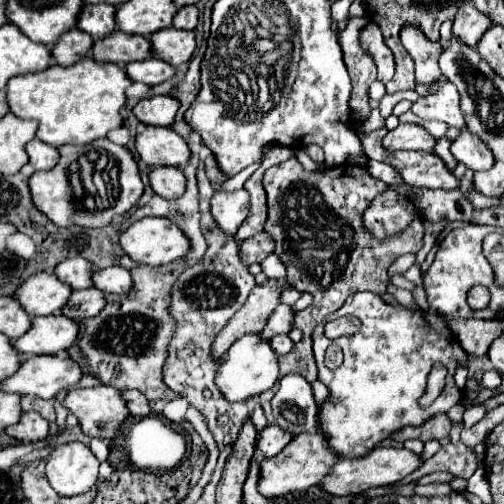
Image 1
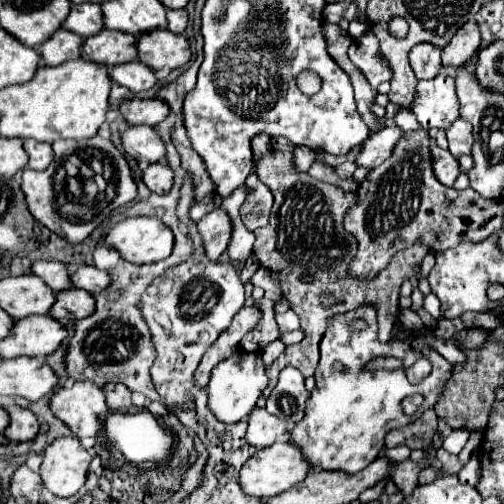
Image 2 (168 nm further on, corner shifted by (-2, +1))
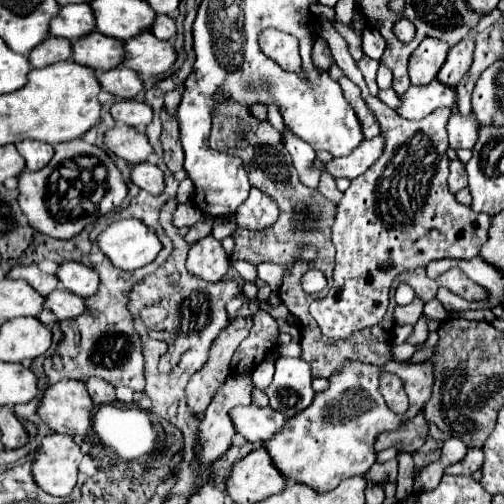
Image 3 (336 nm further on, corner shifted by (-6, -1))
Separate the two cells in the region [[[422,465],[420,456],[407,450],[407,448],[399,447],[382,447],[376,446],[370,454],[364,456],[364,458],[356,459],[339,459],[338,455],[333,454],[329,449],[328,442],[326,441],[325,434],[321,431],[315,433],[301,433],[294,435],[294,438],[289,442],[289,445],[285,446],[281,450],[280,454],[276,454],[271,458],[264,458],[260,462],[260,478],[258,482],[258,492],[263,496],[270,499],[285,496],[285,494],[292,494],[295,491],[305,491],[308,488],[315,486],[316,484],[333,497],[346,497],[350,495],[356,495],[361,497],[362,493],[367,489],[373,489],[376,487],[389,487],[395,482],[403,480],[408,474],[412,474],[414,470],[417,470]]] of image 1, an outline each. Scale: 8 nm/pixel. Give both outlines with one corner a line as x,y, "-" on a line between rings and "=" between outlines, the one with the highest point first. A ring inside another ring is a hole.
321,431
315,433
301,433
294,435
294,438
289,442
289,445
285,446
281,450
280,454
276,454
271,458
264,458
260,462
260,478
258,482
258,492
263,496
266,496
270,499
285,496
285,494
292,494
295,491
305,491
308,488
311,488
318,485
319,482
322,482
322,478
329,473
329,470
332,469
332,466
339,460
338,455
333,454
331,449
329,449
328,442
326,441
325,434
322,434
=
378,445
364,458
337,460
318,486
323,492
327,492
333,497
350,495
361,497
362,493
366,492
367,489
389,487
395,482
403,480
408,474
412,474
414,470
420,468
421,465
420,456
403,446
392,448

